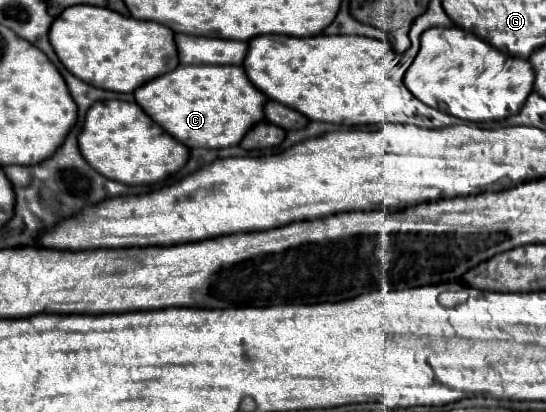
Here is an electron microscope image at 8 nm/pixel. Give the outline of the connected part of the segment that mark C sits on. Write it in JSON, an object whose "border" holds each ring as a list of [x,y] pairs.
{"border":[[[178,66],[174,72],[166,72],[164,76],[158,76],[150,80],[148,84],[142,84],[142,88],[134,90],[136,104],[150,114],[150,118],[170,132],[178,142],[182,142],[188,148],[228,148],[242,140],[242,136],[252,128],[258,120],[262,120],[262,104],[266,102],[266,96],[246,80],[246,72],[242,72],[242,66]]]}

